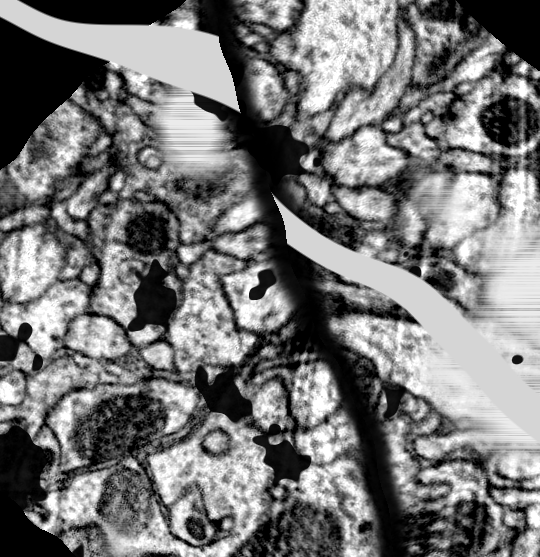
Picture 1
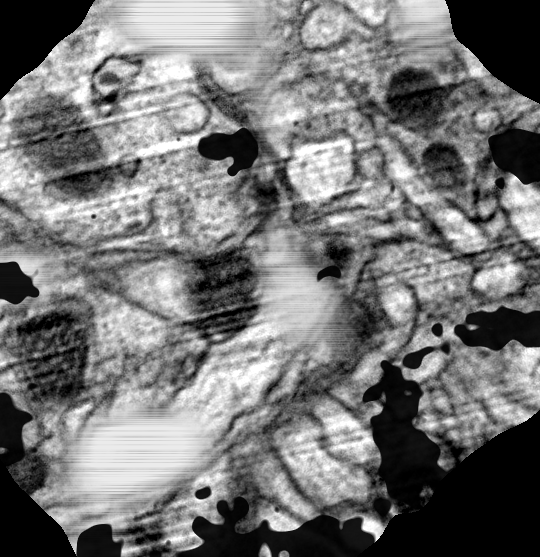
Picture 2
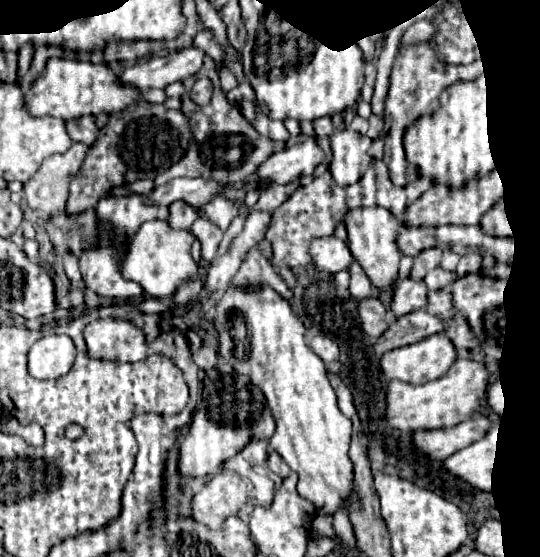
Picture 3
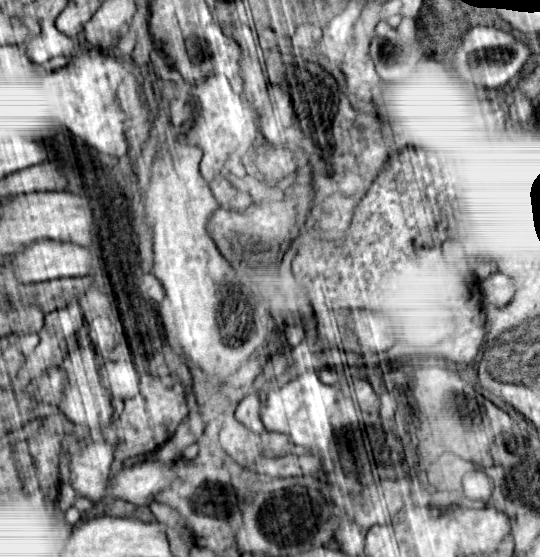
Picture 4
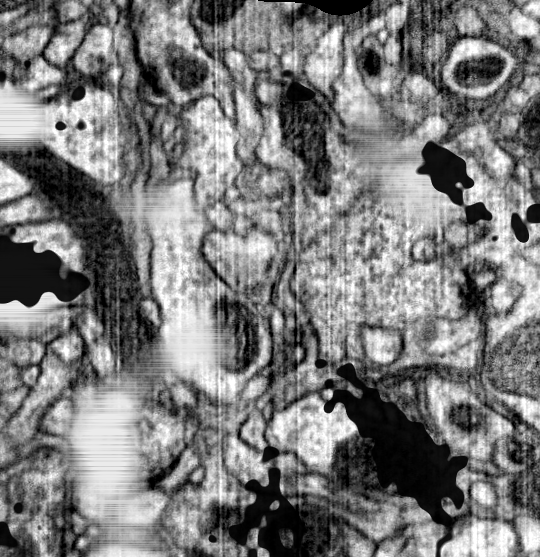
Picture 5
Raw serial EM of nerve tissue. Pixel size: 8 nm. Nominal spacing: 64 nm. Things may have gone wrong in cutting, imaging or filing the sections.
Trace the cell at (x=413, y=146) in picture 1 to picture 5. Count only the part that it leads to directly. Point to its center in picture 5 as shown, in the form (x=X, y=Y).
(x=70, y=346)

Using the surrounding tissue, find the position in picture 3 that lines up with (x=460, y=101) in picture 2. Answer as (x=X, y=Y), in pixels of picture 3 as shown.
(x=172, y=107)

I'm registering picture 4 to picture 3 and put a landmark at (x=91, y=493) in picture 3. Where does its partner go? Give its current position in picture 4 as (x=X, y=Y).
(x=405, y=185)

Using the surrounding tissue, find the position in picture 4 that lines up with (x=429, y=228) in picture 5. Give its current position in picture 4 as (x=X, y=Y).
(x=434, y=215)

